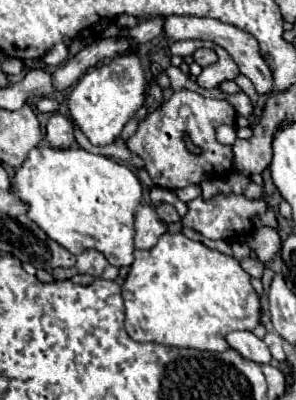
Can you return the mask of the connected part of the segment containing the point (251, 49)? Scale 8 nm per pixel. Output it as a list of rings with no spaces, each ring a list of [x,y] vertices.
[[[168,16],[166,22],[164,22],[164,32],[170,40],[210,40],[218,46],[222,46],[230,58],[238,64],[238,70],[240,74],[248,76],[252,80],[252,84],[256,86],[258,94],[268,94],[272,92],[272,86],[274,86],[274,76],[272,76],[272,70],[268,66],[268,62],[264,60],[264,56],[260,54],[260,46],[258,46],[258,40],[250,34],[246,34],[244,30],[236,28],[236,26],[230,26],[230,24],[224,24],[224,22],[218,22],[218,20],[212,20],[212,18],[194,18],[194,16]]]

